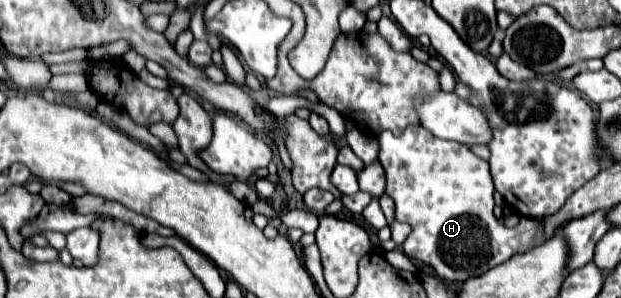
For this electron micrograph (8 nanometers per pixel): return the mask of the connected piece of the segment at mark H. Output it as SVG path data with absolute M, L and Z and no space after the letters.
M408 126L400 136L394 136L392 132L382 132L378 136L378 142L380 164L386 170L386 194L396 204L396 220L412 226L410 236L402 244L408 258L432 266L444 282L464 282L534 246L534 230L538 230L540 218L520 218L518 226L514 228L506 228L504 224L500 224L492 214L494 182L488 170L488 162L478 158L468 146L440 140L424 126Z

